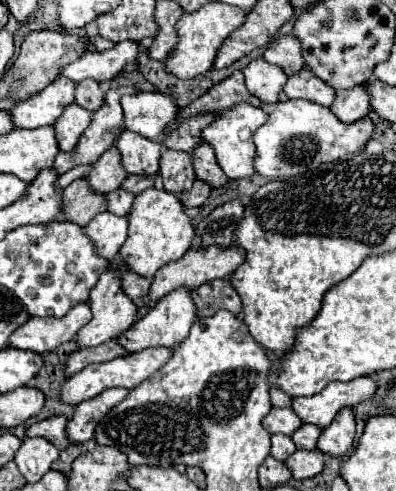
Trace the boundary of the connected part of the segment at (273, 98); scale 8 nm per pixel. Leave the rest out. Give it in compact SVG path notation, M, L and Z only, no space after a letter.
M256 57L246 65L244 77L248 91L256 95L262 103L278 103L282 85L288 79L282 69L278 69L278 65L266 63L262 57Z

